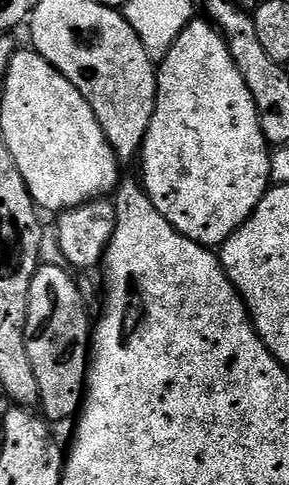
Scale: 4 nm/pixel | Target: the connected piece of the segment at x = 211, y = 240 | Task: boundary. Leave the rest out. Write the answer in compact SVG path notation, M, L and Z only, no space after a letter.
M193 19L185 30L178 35L173 45L164 52L159 61L155 111L151 115L151 123L147 127L147 135L141 145L139 154L139 162L141 161L141 174L139 174L139 177L143 182L145 194L151 199L151 203L159 211L159 215L163 215L163 219L167 219L167 223L171 223L171 227L175 227L175 231L179 231L184 237L200 245L220 247L224 245L228 237L235 235L239 231L239 227L243 227L245 220L252 215L255 207L259 207L259 203L269 192L271 188L271 178L269 176L271 171L270 152L271 146L263 135L263 127L259 127L259 114L255 107L255 99L251 95L243 75L239 75L239 67L235 67L227 43L221 38L219 30L208 20L202 19L202 21L199 21L199 19Z

